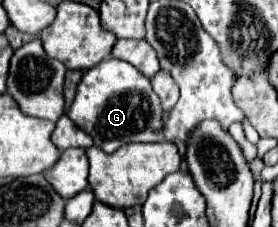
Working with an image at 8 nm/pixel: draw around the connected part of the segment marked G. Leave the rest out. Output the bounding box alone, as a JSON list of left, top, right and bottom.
[68,59,164,153]

